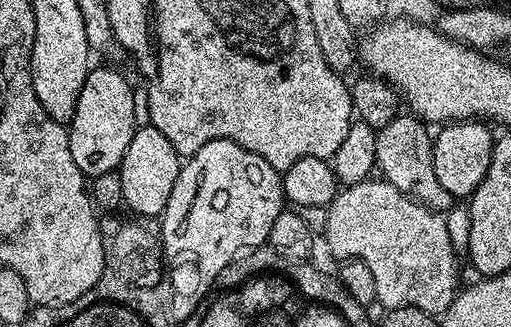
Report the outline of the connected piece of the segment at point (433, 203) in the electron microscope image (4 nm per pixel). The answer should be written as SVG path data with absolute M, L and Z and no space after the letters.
M397 115L384 129L375 134L377 155L375 164L382 180L387 181L397 191L401 191L414 201L420 201L425 207L436 211L446 211L453 205L453 198L437 180L437 171L433 171L433 133L424 122L414 115Z

